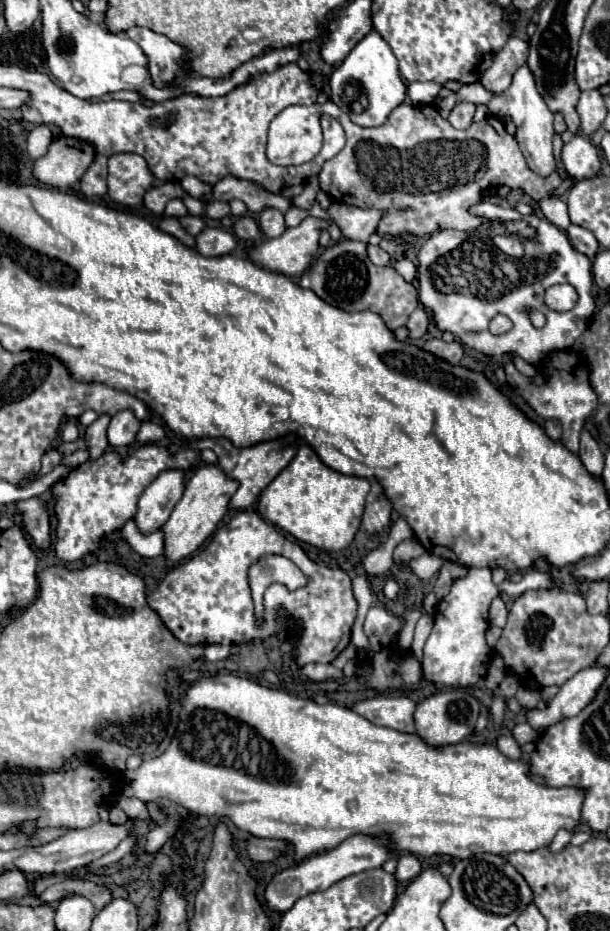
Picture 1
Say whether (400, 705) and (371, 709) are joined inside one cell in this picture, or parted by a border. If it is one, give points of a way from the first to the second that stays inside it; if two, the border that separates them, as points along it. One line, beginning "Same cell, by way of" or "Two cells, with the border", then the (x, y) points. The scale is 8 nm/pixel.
Same cell, by way of (380, 702)

